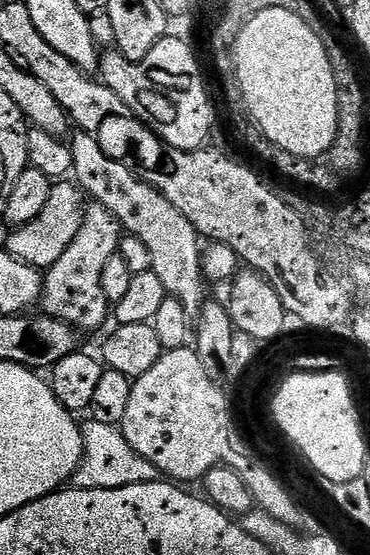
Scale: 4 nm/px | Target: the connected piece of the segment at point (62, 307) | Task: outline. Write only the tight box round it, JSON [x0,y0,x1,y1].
[40,205,123,332]

